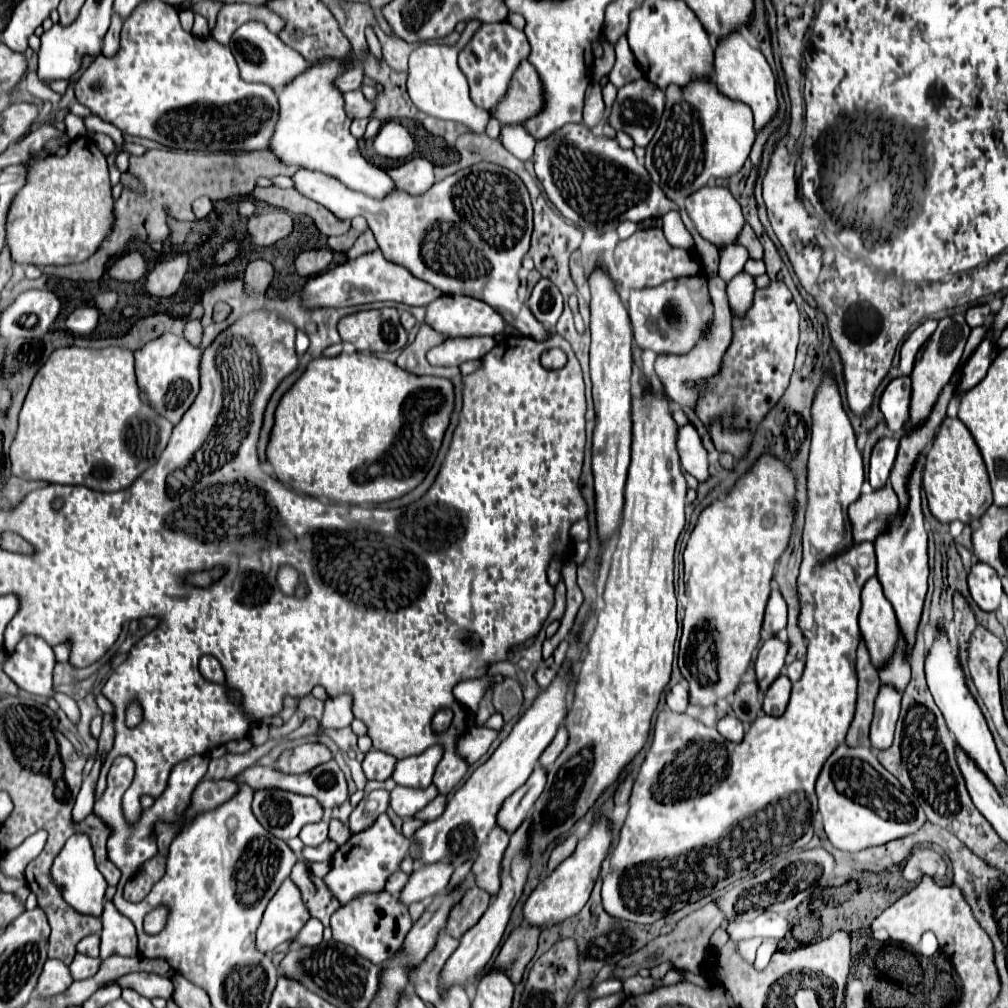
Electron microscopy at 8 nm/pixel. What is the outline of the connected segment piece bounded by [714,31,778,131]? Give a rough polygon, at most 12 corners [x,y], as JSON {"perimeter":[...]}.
{"perimeter":[[740,31],[718,39],[714,81],[752,107],[756,131],[778,109],[774,73]]}

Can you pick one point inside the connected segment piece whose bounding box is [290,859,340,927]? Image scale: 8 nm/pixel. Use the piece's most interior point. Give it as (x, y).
(320, 901)

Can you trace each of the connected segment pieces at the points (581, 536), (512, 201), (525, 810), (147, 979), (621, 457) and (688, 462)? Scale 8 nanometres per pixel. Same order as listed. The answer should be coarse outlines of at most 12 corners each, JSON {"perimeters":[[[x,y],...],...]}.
{"perimeters":[[[584,519],[570,529],[576,541],[590,539],[590,525]],[[478,163],[384,201],[292,175],[382,255],[446,293],[426,323],[548,341],[518,301],[532,203]],[[546,771],[532,777],[502,803],[496,825],[508,835],[528,817],[546,783]],[[128,973],[112,983],[148,999],[170,999],[172,981],[156,973]],[[608,271],[590,285],[592,471],[604,543],[632,443],[632,327]],[[694,425],[678,427],[682,467],[704,481],[708,453]]]}

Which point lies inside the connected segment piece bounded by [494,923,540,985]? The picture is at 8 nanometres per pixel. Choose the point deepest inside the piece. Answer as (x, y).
(520, 947)

